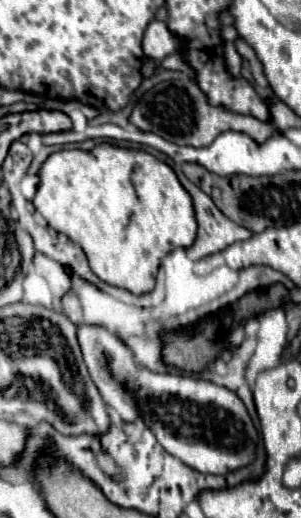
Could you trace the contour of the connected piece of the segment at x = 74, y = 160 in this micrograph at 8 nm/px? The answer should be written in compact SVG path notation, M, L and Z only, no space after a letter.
M97 144L95 154L85 150L61 150L51 154L39 170L41 184L35 194L35 208L47 224L79 244L87 254L91 270L109 284L127 288L133 294L151 292L163 256L175 248L189 248L195 242L193 200L179 184L175 172L143 150Z

